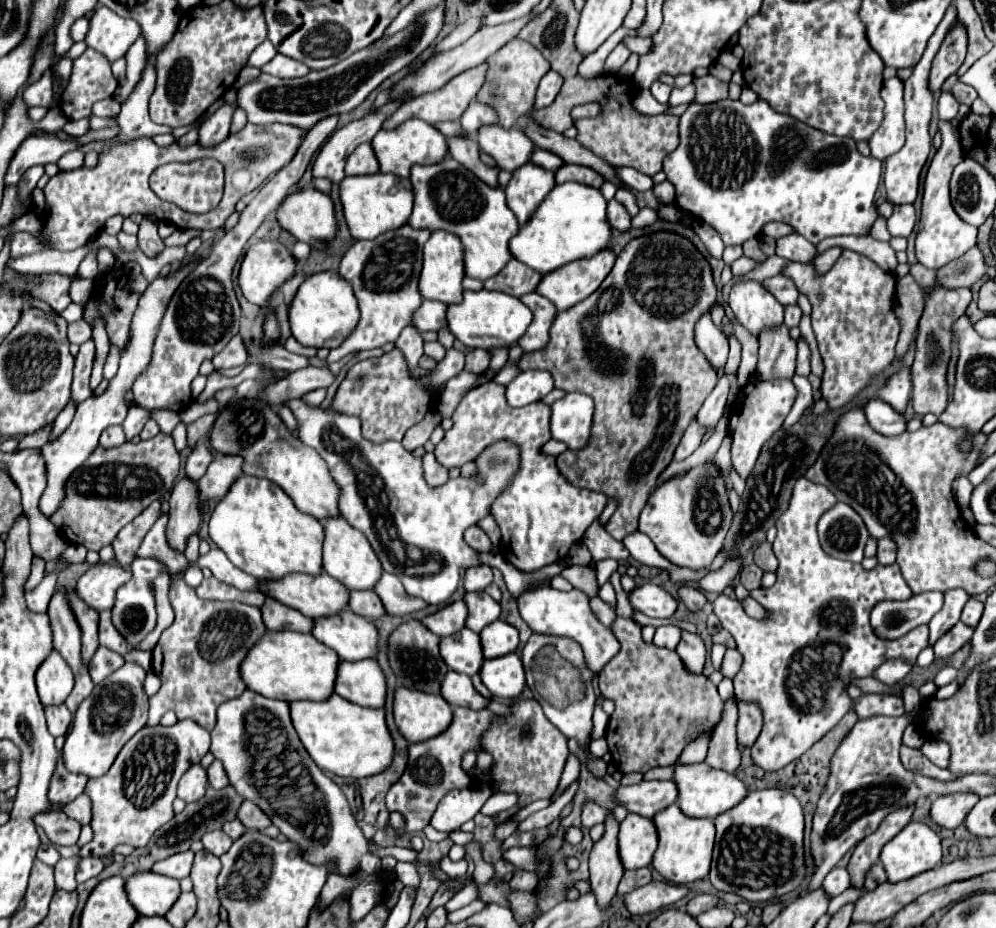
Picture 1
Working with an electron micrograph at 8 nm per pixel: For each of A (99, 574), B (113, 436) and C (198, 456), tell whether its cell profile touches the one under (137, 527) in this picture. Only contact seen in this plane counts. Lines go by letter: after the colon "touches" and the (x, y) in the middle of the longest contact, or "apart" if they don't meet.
A: touches (120, 565)
B: apart
C: apart

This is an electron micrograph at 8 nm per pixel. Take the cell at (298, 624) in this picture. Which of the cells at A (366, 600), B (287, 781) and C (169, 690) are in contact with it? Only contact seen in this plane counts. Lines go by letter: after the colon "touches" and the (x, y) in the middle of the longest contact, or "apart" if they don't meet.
A: apart
B: apart
C: touches (263, 620)

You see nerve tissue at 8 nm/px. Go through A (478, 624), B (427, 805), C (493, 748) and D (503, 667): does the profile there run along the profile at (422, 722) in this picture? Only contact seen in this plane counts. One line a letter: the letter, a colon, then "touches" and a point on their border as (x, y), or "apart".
A: apart
B: touches (439, 733)
C: apart
D: apart

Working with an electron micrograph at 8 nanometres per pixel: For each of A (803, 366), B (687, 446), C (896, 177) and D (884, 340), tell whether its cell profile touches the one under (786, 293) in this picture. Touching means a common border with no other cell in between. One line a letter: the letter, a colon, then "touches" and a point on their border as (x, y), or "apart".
A: apart
B: apart
C: apart
D: touches (792, 279)

